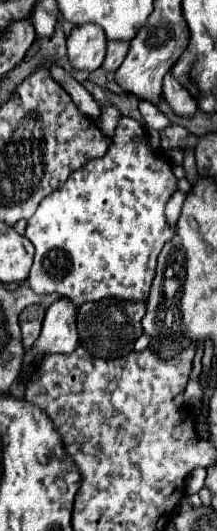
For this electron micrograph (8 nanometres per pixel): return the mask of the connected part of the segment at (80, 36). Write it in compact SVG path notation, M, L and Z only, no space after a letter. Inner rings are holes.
M76 26L68 36L68 58L76 70L98 70L106 56L106 36L100 26Z

